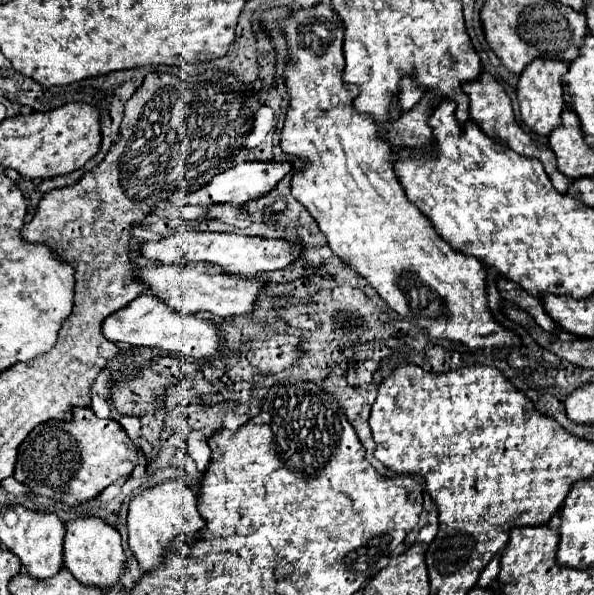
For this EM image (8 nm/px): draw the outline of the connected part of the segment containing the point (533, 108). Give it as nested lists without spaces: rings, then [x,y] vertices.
[[[537,57],[519,75],[517,99],[519,99],[519,107],[521,107],[521,119],[527,127],[531,127],[539,135],[549,135],[559,125],[561,111],[565,105],[563,85],[561,85],[563,73],[567,73],[567,65],[563,61],[547,61],[543,57]]]

